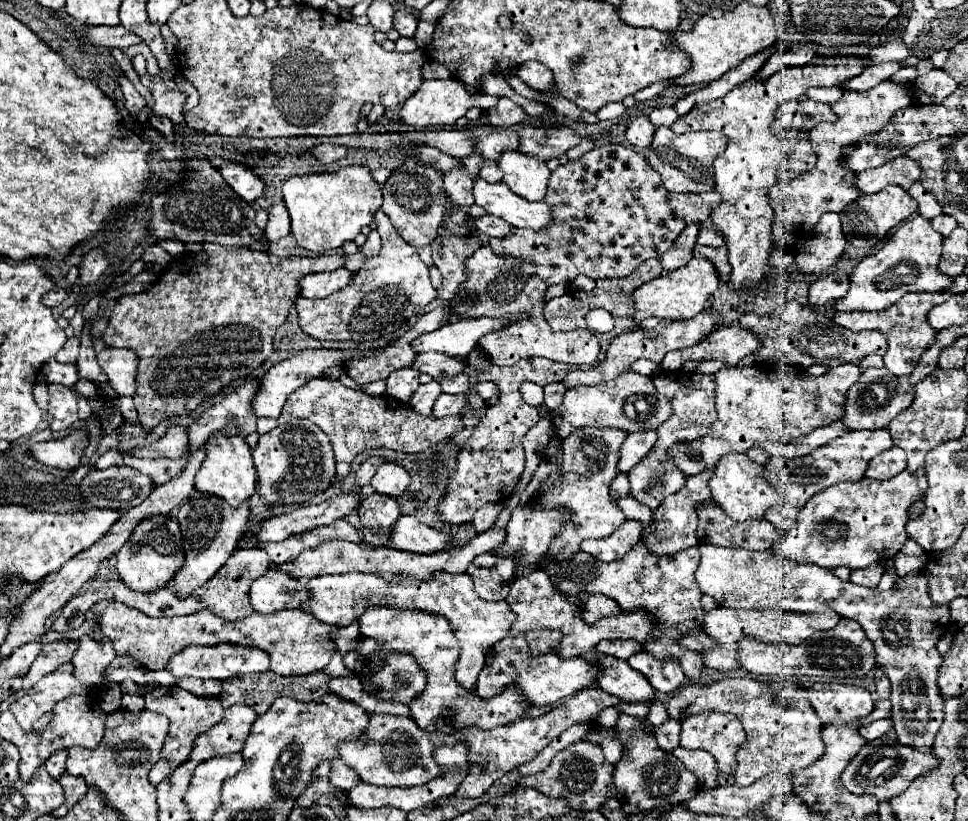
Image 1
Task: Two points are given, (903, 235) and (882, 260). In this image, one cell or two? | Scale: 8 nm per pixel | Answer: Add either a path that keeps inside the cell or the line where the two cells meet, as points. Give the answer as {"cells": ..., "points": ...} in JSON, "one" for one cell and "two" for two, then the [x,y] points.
{"cells":"one","points":[[895,251]]}

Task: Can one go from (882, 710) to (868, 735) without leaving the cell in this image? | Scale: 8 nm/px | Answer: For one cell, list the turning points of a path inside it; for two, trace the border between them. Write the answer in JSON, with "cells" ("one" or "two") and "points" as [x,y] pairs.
{"cells":"two","points":[[857,729],[861,727],[866,727],[867,725],[873,723],[873,721],[878,721],[881,719],[890,719]]}

